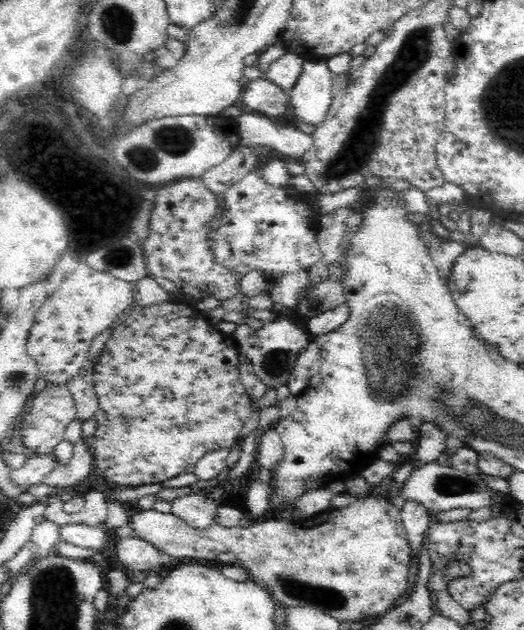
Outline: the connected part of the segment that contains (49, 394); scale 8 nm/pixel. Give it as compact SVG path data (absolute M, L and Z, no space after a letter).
M45 384L44 390L33 399L32 411L23 415L23 442L36 456L55 456L54 447L64 441L66 428L75 420L77 409L70 389L62 385Z

